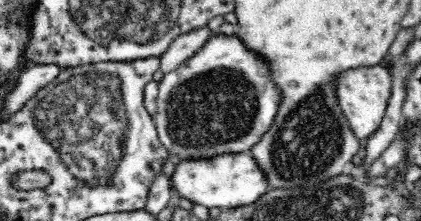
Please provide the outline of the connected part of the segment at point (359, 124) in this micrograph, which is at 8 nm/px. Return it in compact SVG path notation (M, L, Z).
M381 65L366 69L350 69L336 75L334 87L338 95L338 108L359 140L369 138L380 127L391 97L392 81L388 69Z

